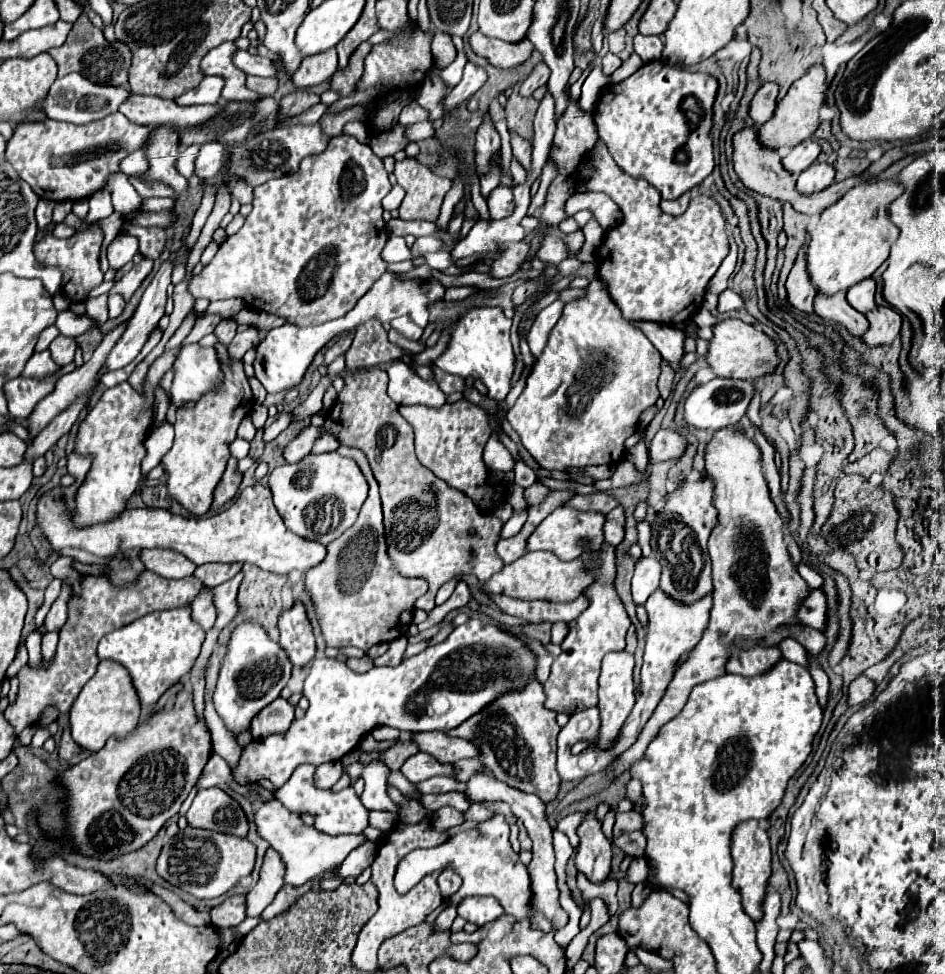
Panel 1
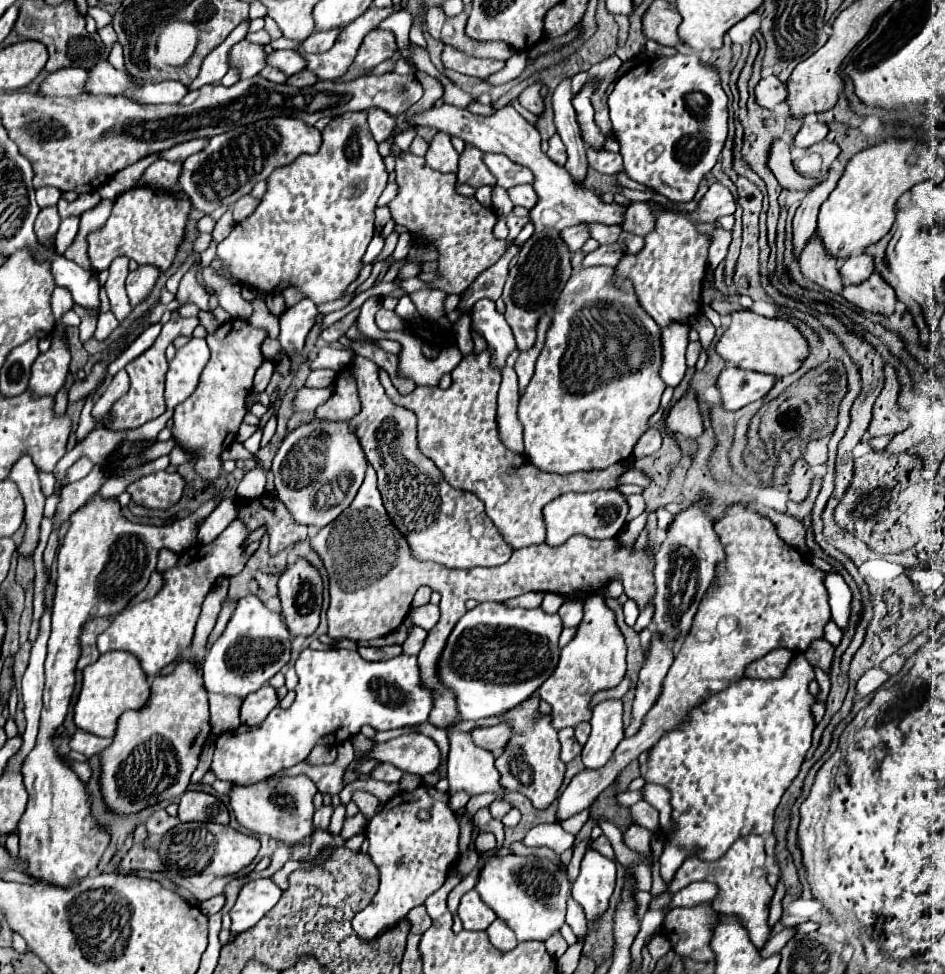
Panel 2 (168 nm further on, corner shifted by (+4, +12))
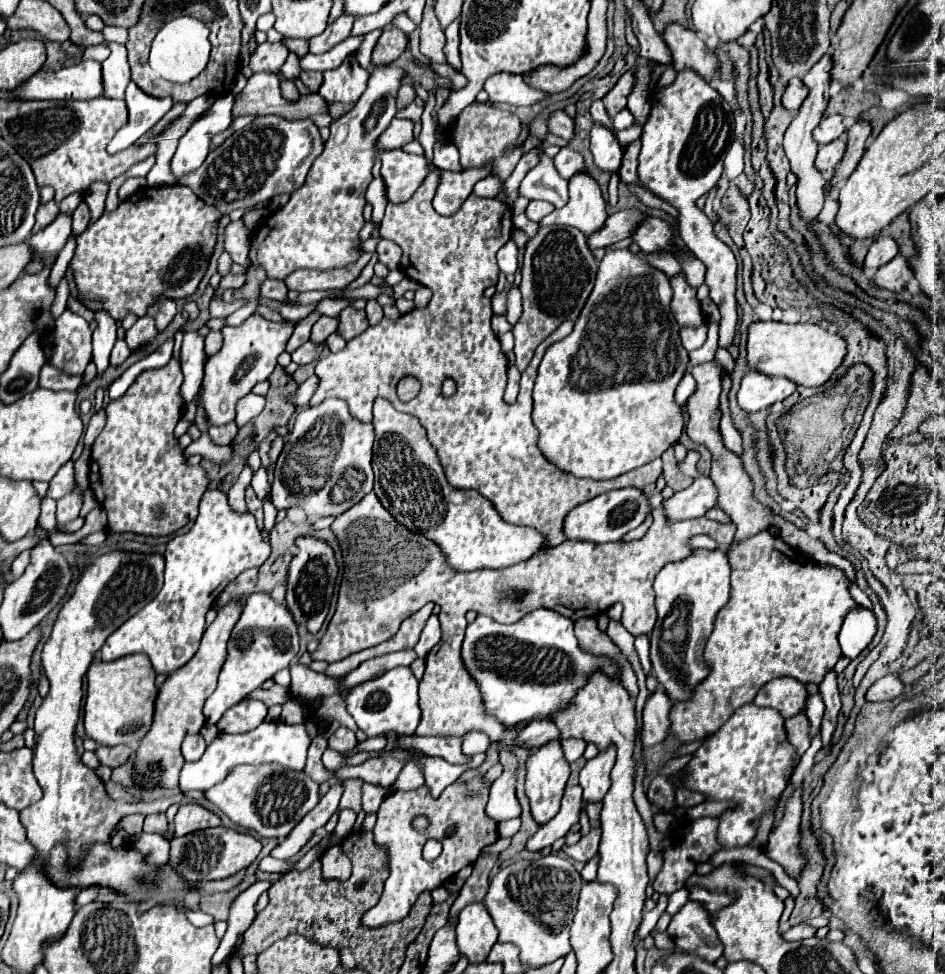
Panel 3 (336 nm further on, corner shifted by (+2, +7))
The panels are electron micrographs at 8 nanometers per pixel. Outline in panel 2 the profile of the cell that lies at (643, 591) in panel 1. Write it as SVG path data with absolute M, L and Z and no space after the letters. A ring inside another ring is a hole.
M628 599L628 601L624 603L624 617L626 617L626 623L628 623L628 625L634 625L634 621L638 619L638 613L640 613L638 603L636 603L634 599Z

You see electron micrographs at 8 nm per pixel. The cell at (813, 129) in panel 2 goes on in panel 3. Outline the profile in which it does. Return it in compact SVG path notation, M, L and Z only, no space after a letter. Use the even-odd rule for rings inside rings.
M832 114L832 116L820 120L820 124L818 124L816 130L814 130L814 140L816 140L818 144L830 144L832 140L840 138L844 132L846 132L844 116Z

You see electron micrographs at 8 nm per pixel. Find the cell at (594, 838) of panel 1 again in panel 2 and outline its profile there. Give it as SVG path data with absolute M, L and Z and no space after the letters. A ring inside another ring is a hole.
M588 847L580 875L572 885L572 897L584 907L586 919L594 921L608 909L608 901L616 887L616 865L612 859L604 857L596 849Z

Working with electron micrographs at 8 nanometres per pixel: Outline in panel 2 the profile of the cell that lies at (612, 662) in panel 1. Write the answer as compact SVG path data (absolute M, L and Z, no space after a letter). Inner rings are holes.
M604 699L592 709L592 733L582 751L582 761L588 769L602 767L616 745L624 739L622 699Z

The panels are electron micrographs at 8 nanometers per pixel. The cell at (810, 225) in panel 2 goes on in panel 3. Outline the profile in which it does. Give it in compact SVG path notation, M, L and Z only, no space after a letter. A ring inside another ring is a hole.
M856 120L850 128L848 128L848 148L846 148L846 154L840 162L840 166L836 168L836 174L834 178L830 180L832 186L840 186L842 182L848 180L848 176L854 172L856 164L860 162L862 154L864 154L864 146L866 146L866 140L872 132L872 126L870 122L866 120Z

